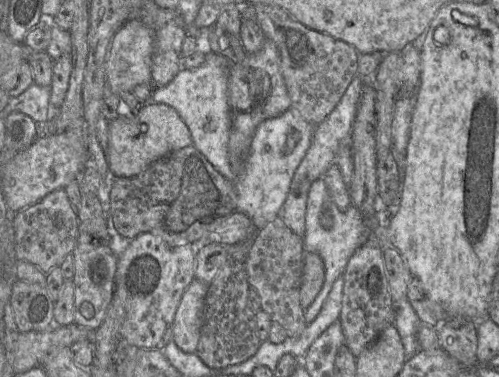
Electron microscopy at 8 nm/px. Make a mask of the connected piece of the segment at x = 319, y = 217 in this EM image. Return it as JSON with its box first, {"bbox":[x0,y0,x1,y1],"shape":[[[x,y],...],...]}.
{"bbox":[303,177,371,324],"shape":[[[323,177],[311,184],[307,200],[305,235],[303,238],[304,250],[306,253],[316,253],[322,258],[325,266],[325,279],[321,291],[312,304],[305,309],[307,324],[312,323],[319,314],[334,282],[343,275],[351,256],[370,237],[371,230],[354,205],[351,204],[346,209],[340,209],[332,202]]]}

